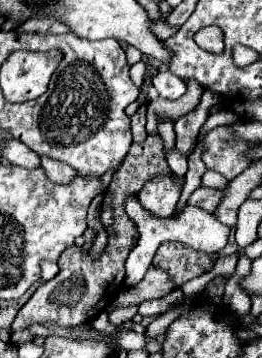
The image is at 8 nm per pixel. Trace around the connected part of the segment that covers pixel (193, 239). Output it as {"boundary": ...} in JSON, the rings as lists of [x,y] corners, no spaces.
{"boundary":[[[131,196],[127,200],[127,210],[129,210],[129,218],[139,228],[139,244],[131,250],[131,254],[127,258],[127,276],[125,276],[125,282],[129,286],[135,284],[135,282],[139,282],[143,278],[143,274],[147,272],[147,266],[151,266],[151,260],[153,260],[157,248],[163,242],[179,242],[179,244],[185,244],[185,246],[189,246],[193,250],[205,252],[205,254],[217,254],[217,252],[221,252],[227,246],[227,238],[229,238],[229,232],[231,232],[229,226],[221,224],[213,214],[209,214],[205,210],[199,210],[199,208],[191,208],[191,206],[187,206],[175,218],[155,218],[155,216],[147,214],[141,208],[141,204],[137,202],[137,196]]]}

